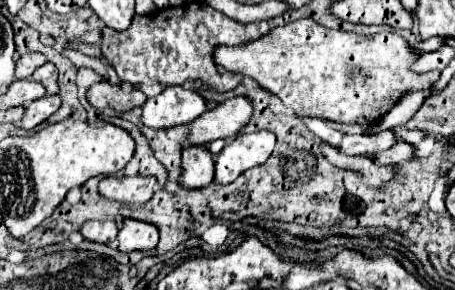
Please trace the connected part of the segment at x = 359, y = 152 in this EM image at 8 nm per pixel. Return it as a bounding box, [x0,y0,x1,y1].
[336,130,394,156]

